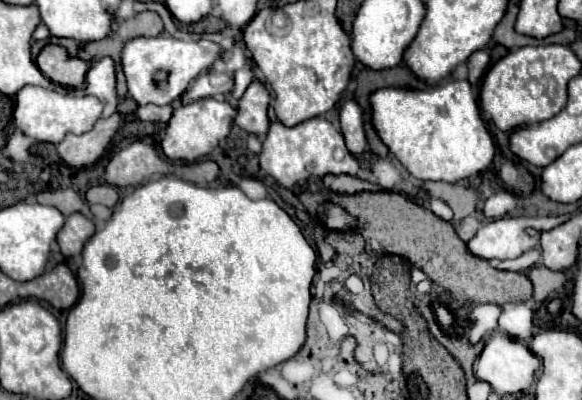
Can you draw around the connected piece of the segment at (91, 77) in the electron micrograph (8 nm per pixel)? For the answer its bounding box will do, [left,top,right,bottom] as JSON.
[83,57,117,117]

